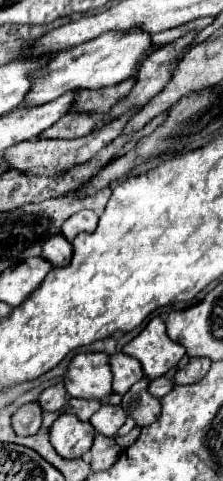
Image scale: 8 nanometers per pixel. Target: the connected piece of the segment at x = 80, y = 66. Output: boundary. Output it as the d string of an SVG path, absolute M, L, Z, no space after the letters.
M132 27L130 31L108 31L98 39L90 39L90 43L82 43L70 51L60 51L50 59L46 77L32 85L22 105L42 105L70 89L98 89L116 85L138 71L152 45L154 43L148 31L142 31L142 27Z

